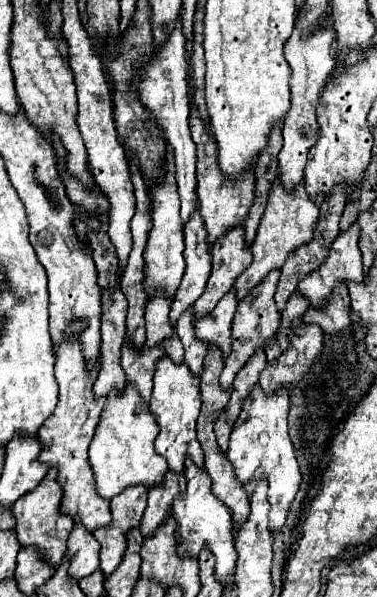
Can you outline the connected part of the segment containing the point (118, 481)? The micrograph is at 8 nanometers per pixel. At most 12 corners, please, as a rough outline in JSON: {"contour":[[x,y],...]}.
{"contour":[[127,382],[107,398],[89,460],[99,496],[151,488],[169,466]]}

